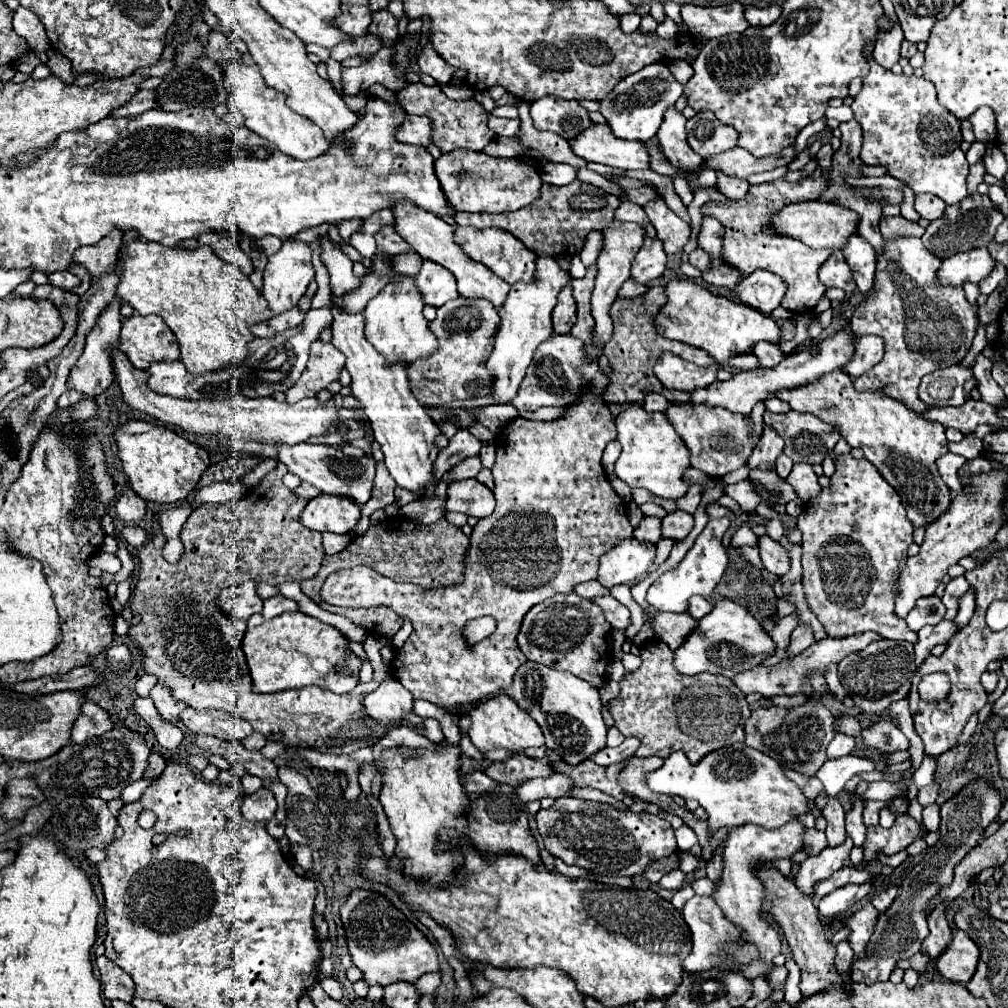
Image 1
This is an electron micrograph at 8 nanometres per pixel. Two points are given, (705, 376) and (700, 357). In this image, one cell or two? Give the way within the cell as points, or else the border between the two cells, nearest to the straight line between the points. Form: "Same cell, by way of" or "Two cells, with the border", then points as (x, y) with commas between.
Two cells, with the border (661, 358), (663, 353), (671, 352), (686, 362), (692, 362), (692, 364), (701, 367), (716, 364)

